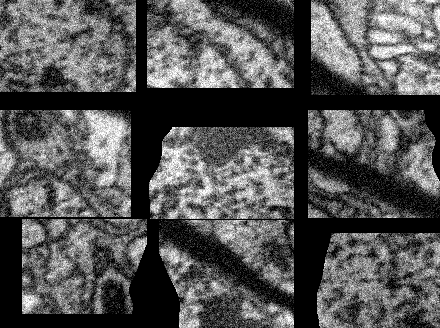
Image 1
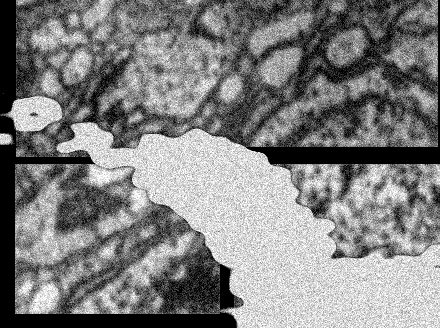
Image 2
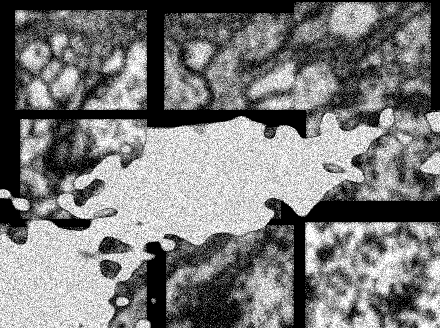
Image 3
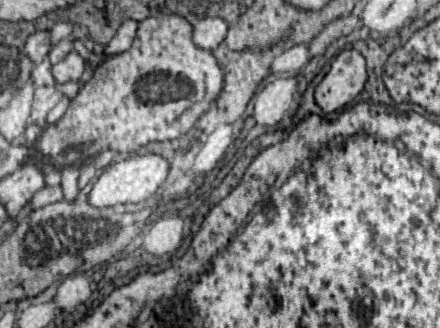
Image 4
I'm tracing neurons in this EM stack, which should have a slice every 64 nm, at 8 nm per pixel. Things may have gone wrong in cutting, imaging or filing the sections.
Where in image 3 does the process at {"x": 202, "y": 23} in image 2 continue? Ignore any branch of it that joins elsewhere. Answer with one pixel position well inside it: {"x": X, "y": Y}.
{"x": 196, "y": 55}

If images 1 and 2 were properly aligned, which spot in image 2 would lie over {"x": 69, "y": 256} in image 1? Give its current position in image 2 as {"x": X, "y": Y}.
{"x": 108, "y": 21}

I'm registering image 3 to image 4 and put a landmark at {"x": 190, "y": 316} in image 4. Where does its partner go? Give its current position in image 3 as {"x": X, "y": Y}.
{"x": 229, "y": 314}

